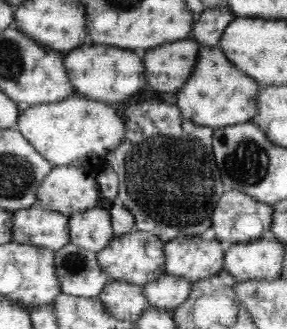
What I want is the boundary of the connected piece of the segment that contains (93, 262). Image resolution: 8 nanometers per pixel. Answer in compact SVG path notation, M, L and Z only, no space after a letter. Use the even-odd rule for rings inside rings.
M66 244L54 254L55 270L62 293L97 298L111 281L102 271L94 252Z

